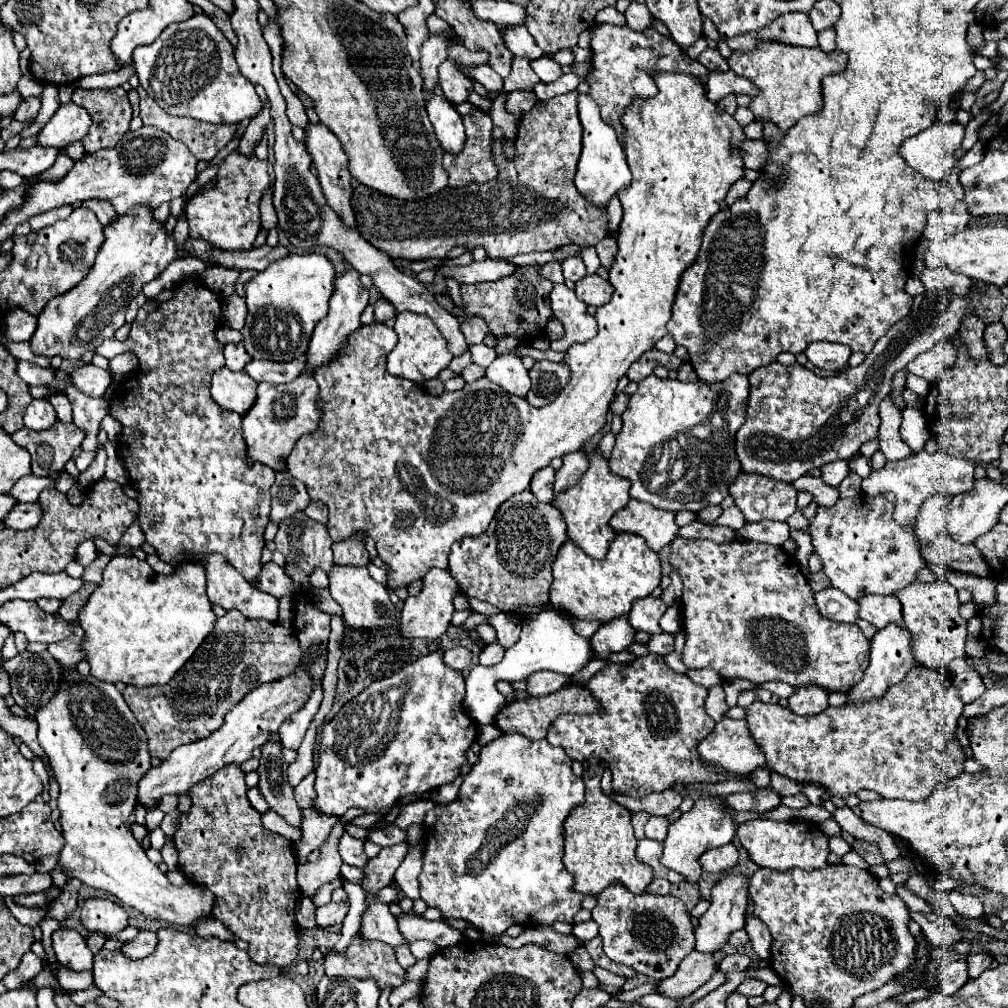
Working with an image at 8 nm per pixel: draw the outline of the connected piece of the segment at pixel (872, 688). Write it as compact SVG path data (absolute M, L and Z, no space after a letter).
M888 625L888 629L880 629L872 639L868 669L864 671L864 677L848 691L846 703L874 701L876 697L882 697L888 691L888 687L900 683L906 677L906 673L912 669L912 665L914 665L910 643L912 643L912 635L910 635L908 629L902 629L898 625Z

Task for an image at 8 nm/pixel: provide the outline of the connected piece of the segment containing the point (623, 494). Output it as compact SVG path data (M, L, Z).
M598 451L590 453L588 457L590 457L590 467L586 469L584 477L574 487L556 495L552 505L562 513L566 521L568 539L580 549L584 549L584 553L590 555L592 559L604 559L610 543L614 541L614 531L608 525L608 521L612 515L616 515L616 511L620 511L630 501L628 495L630 483L628 479L612 475L608 469L608 459L604 459Z

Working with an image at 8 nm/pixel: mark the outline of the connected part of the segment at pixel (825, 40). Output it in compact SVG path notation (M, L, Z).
M830 27L830 29L824 29L824 31L820 31L818 33L818 41L820 41L820 49L824 49L824 53L830 53L832 49L834 49L834 37L836 37L836 33L834 33L834 29Z

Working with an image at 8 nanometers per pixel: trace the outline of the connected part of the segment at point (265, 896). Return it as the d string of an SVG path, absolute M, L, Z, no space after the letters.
M236 763L226 765L226 767L223 767L212 775L212 778L207 778L190 788L189 794L190 799L192 799L192 809L190 809L190 813L180 815L180 829L178 829L178 833L174 835L174 845L176 845L176 849L178 849L178 869L186 875L186 879L188 879L190 883L204 885L204 887L208 887L210 891L216 893L214 917L216 917L218 921L222 921L236 937L240 937L240 939L244 939L244 941L250 943L248 955L250 955L252 961L256 961L256 963L272 963L272 965L278 965L280 969L284 969L284 967L292 965L294 959L296 959L296 933L298 933L298 923L296 923L294 907L296 907L296 903L298 903L298 899L300 899L300 889L298 889L298 883L296 883L296 867L298 867L298 863L296 863L296 857L294 857L294 847L292 847L292 843L290 843L288 839L284 839L284 837L268 831L268 829L262 825L260 813L256 813L256 809L252 809L252 805L248 805L246 791L248 791L248 787L246 787L246 783L244 783L244 773L242 773L240 765L236 765Z

